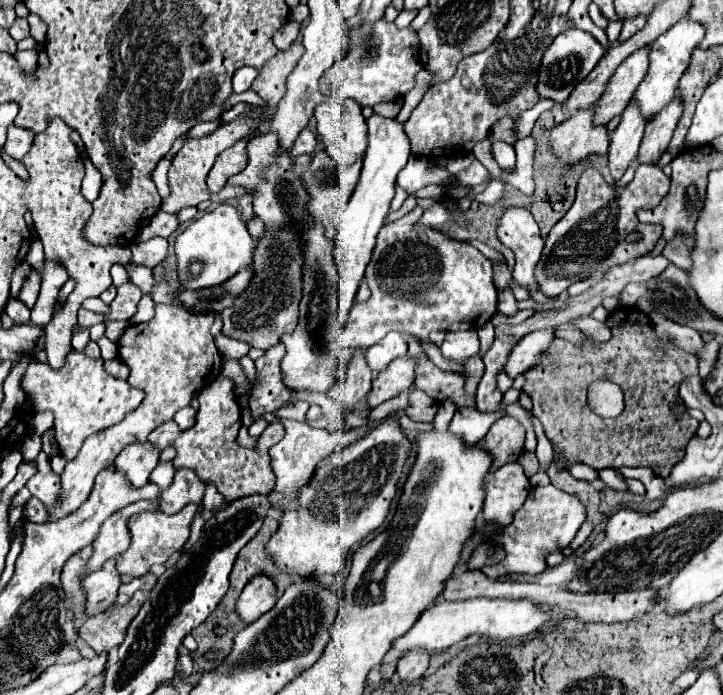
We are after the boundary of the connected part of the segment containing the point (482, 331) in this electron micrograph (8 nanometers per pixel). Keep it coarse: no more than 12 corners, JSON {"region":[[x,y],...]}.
{"region":[[493,325],[478,328],[478,354],[483,357],[495,338]]}

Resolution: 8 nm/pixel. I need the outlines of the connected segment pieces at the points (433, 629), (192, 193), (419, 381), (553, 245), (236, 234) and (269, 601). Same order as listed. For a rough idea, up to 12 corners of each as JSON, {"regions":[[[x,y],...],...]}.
{"regions":[[[528,598],[442,600],[392,642],[436,656],[468,636],[524,640],[552,618]],[[244,116],[184,142],[168,172],[168,214],[210,198],[216,156],[254,130]],[[418,360],[414,386],[436,402],[452,398],[474,406],[462,392],[462,376]],[[638,166],[624,188],[596,168],[550,230],[536,276],[558,296],[652,252],[670,178]],[[222,202],[176,238],[184,288],[222,284],[256,242]],[[256,574],[242,590],[236,612],[246,624],[276,604],[272,578]]]}

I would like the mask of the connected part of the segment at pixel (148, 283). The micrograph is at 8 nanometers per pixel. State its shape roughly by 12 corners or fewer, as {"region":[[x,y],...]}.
{"region":[[124,264],[130,280],[150,294],[154,280],[150,280],[150,268],[140,264]]}

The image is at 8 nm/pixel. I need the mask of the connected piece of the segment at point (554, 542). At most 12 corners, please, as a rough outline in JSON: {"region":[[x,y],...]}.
{"region":[[534,488],[508,526],[482,540],[504,560],[480,570],[496,580],[540,574],[586,520],[578,496]]}

